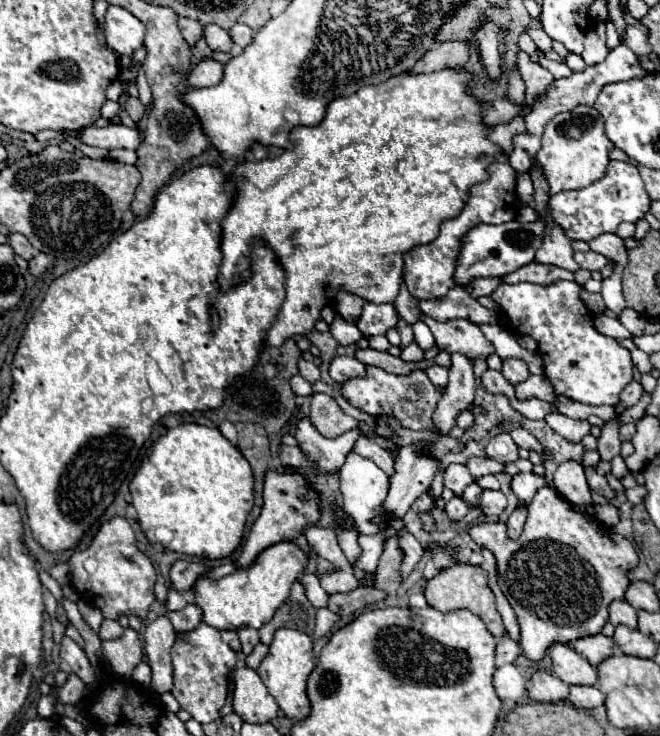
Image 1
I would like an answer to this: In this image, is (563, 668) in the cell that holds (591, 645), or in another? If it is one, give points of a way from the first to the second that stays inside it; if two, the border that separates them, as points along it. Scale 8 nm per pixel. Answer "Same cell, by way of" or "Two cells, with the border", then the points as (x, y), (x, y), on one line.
Two cells, with the border (570, 644), (593, 667), (597, 667)

